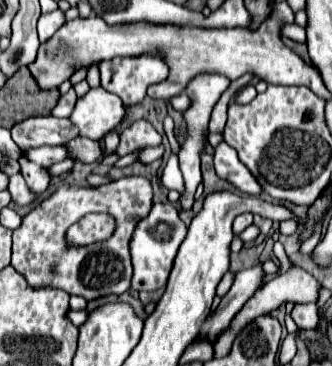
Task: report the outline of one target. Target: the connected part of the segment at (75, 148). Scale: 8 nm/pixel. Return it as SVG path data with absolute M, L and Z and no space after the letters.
M75 138L71 142L65 144L69 158L75 162L83 162L83 164L93 164L99 158L105 156L105 148L101 146L99 140L89 140L89 138Z

